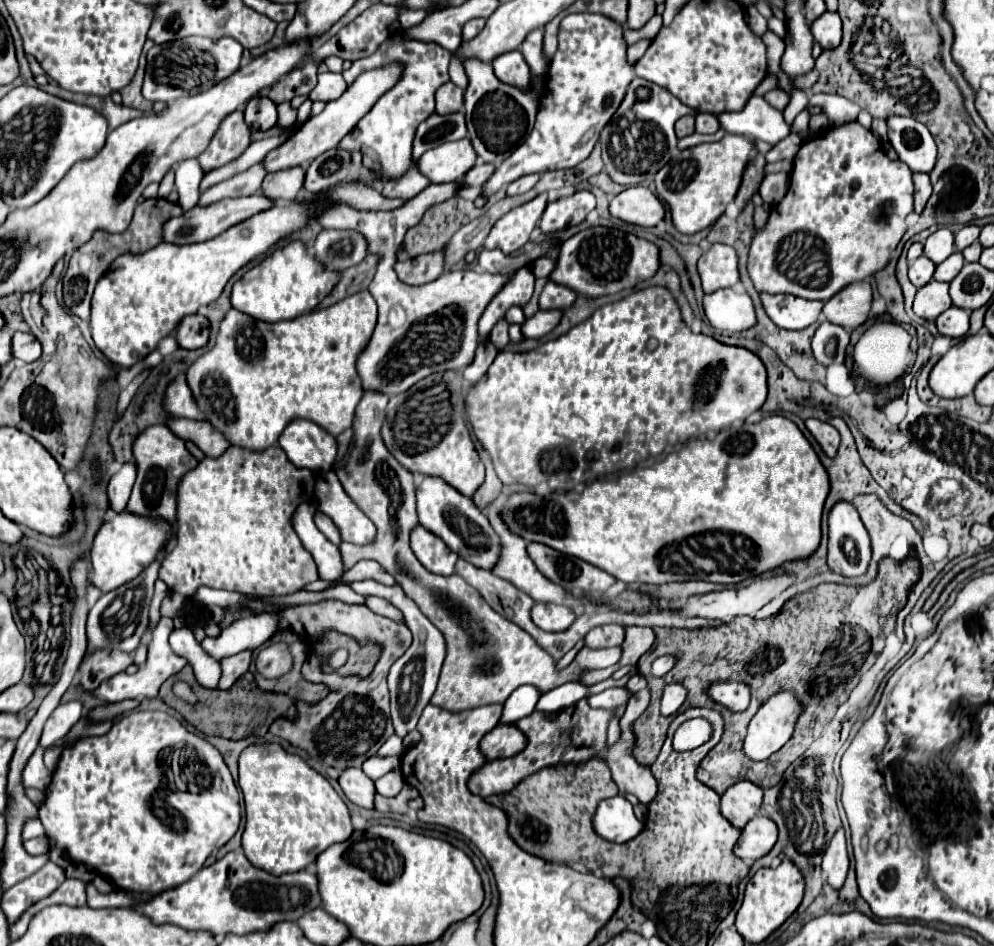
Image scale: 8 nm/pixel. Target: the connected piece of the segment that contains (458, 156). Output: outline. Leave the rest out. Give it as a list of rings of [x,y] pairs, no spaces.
[[[468,138],[458,142],[448,142],[424,152],[416,166],[432,184],[448,184],[460,180],[468,168],[476,162],[476,152]]]

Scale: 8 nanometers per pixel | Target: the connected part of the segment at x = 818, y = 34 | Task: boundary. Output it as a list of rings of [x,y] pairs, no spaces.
[[[826,10],[820,18],[812,22],[810,30],[822,48],[836,48],[842,38],[842,22],[840,22],[838,12]]]

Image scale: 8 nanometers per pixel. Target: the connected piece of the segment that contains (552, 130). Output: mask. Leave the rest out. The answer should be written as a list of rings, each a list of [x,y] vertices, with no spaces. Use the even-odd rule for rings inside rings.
[[[568,14],[560,22],[558,32],[558,52],[554,54],[550,68],[548,68],[548,92],[542,98],[540,112],[536,116],[534,130],[530,132],[528,140],[520,144],[512,152],[504,164],[496,168],[496,172],[490,176],[490,180],[482,186],[482,196],[496,194],[502,186],[506,188],[510,182],[528,176],[528,174],[542,174],[548,170],[562,170],[562,168],[574,168],[578,162],[588,158],[594,144],[598,142],[600,130],[608,124],[608,120],[614,116],[616,108],[620,106],[620,100],[624,98],[624,92],[628,84],[634,78],[632,66],[626,62],[626,44],[622,38],[622,26],[608,20],[602,14]]]

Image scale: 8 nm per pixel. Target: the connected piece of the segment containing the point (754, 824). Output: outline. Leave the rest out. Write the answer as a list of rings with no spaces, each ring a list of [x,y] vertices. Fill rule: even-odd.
[[[756,816],[742,828],[742,836],[740,836],[734,852],[742,860],[752,862],[752,860],[766,856],[772,850],[772,846],[776,844],[776,840],[778,840],[778,826],[774,824],[774,820]]]

